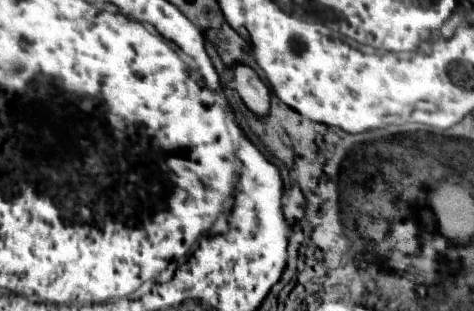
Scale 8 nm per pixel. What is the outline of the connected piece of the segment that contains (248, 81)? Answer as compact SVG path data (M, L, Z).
M234 66L236 92L240 94L244 106L258 118L266 118L270 110L270 90L258 78L258 74L248 66Z

